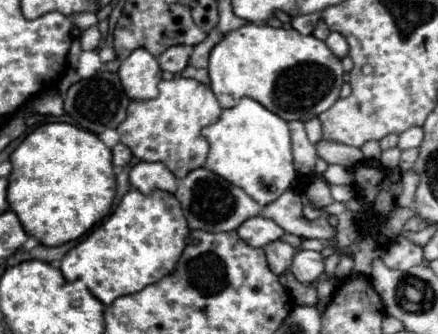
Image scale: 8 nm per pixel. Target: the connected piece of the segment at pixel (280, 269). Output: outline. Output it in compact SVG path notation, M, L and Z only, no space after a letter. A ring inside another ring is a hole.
M276 240L276 242L272 242L270 246L266 246L264 252L266 252L266 258L268 258L270 270L272 270L274 274L284 274L284 272L290 268L296 250L294 250L290 244L286 244L286 242L282 242L282 240Z

